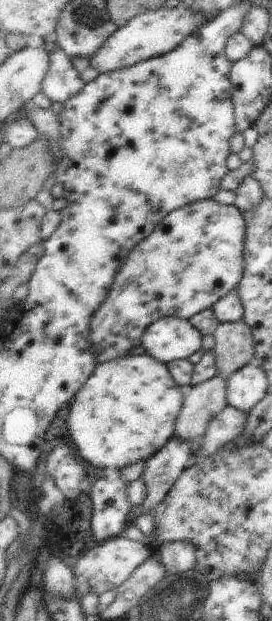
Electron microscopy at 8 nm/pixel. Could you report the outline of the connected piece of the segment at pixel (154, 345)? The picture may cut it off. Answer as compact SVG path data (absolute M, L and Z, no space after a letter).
M166 316L147 329L142 346L148 354L169 364L196 355L204 345L203 336L192 320Z

